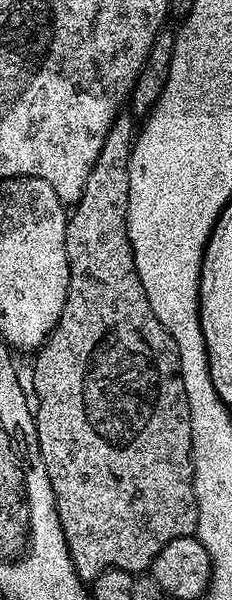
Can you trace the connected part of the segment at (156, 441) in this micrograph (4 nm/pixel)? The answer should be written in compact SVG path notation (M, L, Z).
M128 114L117 116L106 134L106 142L102 142L102 150L98 150L98 162L94 162L94 170L90 170L90 178L86 178L86 186L82 186L80 201L71 209L66 226L66 258L70 266L66 306L62 306L62 314L48 335L48 339L40 345L35 353L36 362L31 365L33 370L34 390L38 396L36 433L38 446L42 454L42 462L46 466L46 474L50 478L50 486L54 490L54 502L58 510L58 518L62 526L62 534L66 538L66 546L70 549L70 558L74 562L76 572L85 582L93 582L107 568L120 568L123 572L144 574L151 569L154 558L170 542L183 536L195 533L198 522L196 495L192 485L192 431L190 430L190 406L186 402L186 390L180 377L180 355L174 338L154 318L154 310L150 310L150 298L146 298L146 290L142 290L142 282L138 278L138 270L134 266L134 254L128 237L128 195L130 194L130 154L132 141L136 139L137 129L132 128L133 117Z

